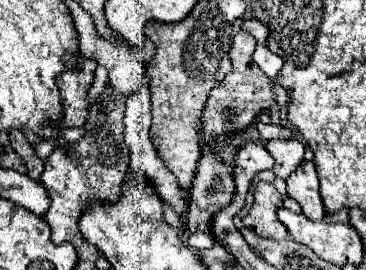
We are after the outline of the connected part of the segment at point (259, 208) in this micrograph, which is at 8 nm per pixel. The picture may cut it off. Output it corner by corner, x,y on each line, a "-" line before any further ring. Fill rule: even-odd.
258,183
254,189
254,205
244,217
244,227
266,239
288,239
288,231
284,231
284,225
276,217
276,211
280,207
286,207
290,211
300,209
294,199
278,195
272,183

